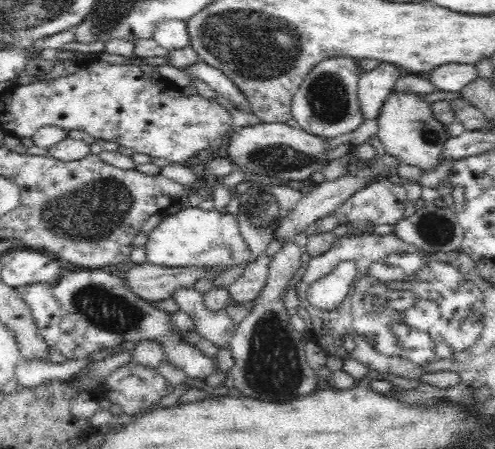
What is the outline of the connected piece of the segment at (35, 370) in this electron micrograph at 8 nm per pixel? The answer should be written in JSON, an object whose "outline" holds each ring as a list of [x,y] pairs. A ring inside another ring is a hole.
{"outline":[[[87,358],[66,359],[62,364],[44,363],[40,359],[20,359],[15,366],[14,378],[18,384],[34,388],[41,385],[44,381],[66,381],[78,374],[88,365],[90,367],[94,361],[90,362]]]}

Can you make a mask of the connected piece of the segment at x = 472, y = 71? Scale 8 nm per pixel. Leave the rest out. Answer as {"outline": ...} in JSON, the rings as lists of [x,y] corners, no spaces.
{"outline":[[[445,64],[428,72],[428,80],[435,90],[442,92],[460,92],[461,88],[478,76],[474,65],[471,64]]]}

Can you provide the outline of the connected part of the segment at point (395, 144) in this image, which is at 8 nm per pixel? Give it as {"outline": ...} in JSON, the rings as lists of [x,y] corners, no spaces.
{"outline":[[[393,93],[388,94],[388,98],[384,100],[382,108],[380,108],[379,116],[377,117],[379,131],[377,134],[378,140],[384,145],[384,149],[388,155],[392,155],[402,164],[416,166],[422,171],[432,172],[439,168],[441,164],[442,150],[444,144],[450,138],[447,134],[447,128],[442,125],[442,122],[434,117],[431,111],[430,103],[420,100],[420,95],[416,93]]]}

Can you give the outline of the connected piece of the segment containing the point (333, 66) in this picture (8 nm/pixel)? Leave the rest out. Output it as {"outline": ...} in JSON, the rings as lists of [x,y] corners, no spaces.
{"outline":[[[345,56],[318,62],[304,78],[292,99],[291,113],[300,129],[320,139],[332,139],[355,131],[365,121],[357,93],[362,73],[356,66],[355,59]]]}

